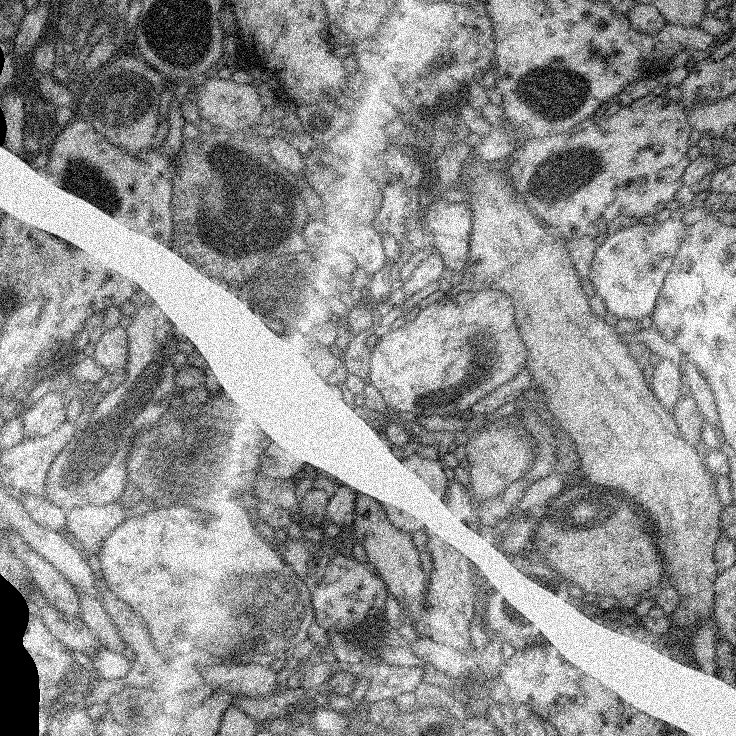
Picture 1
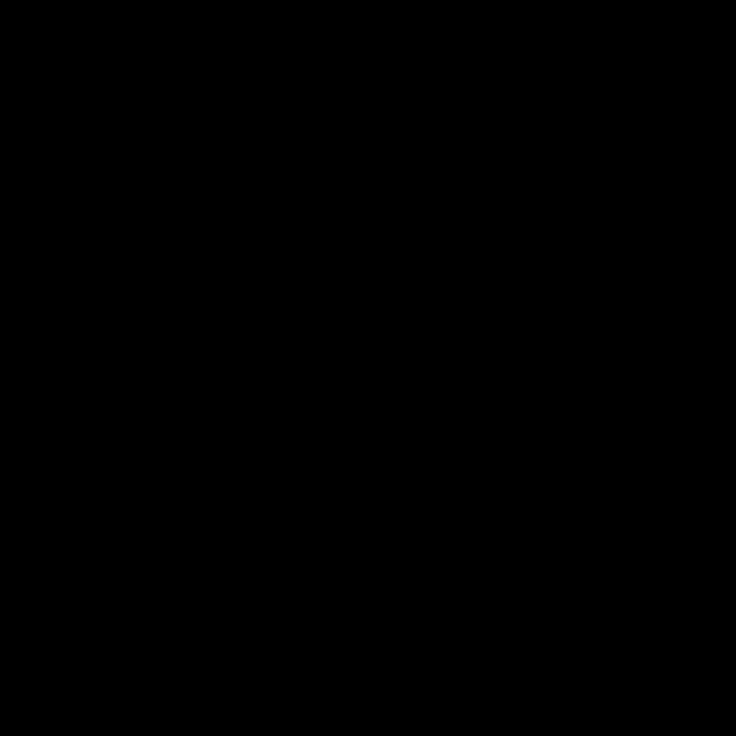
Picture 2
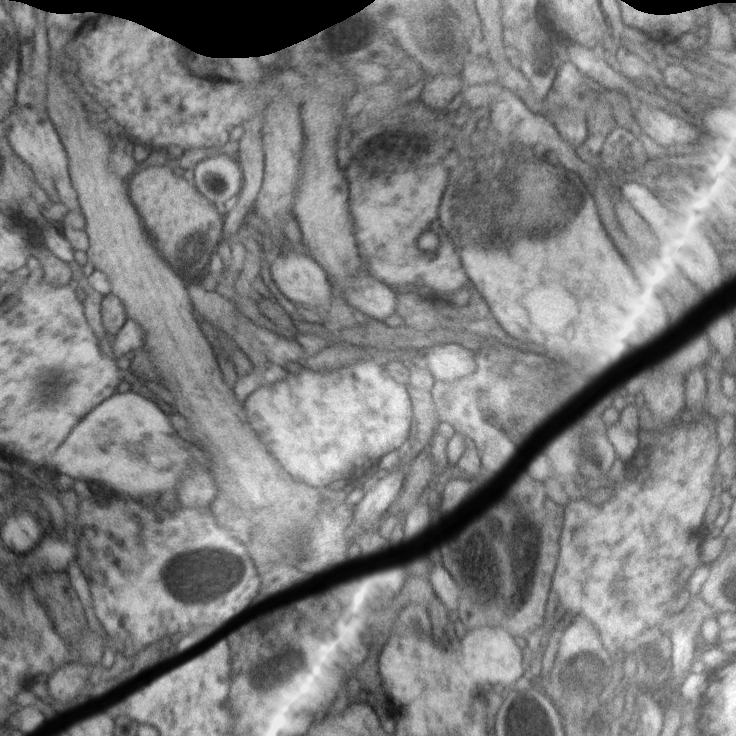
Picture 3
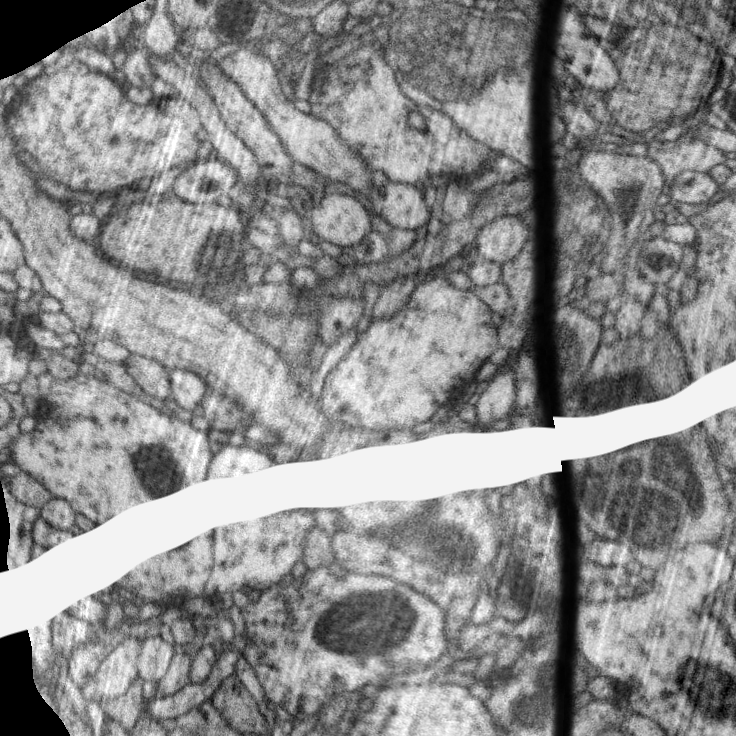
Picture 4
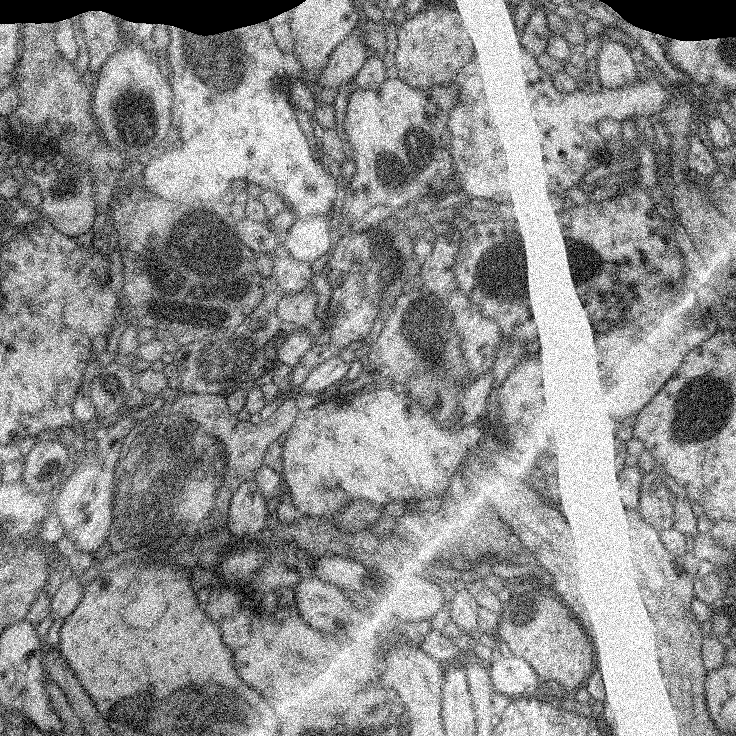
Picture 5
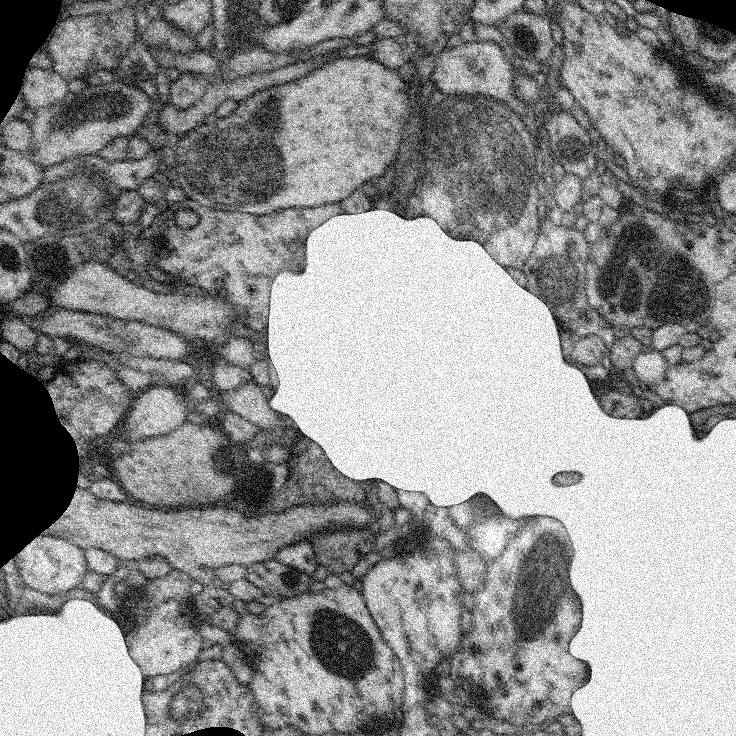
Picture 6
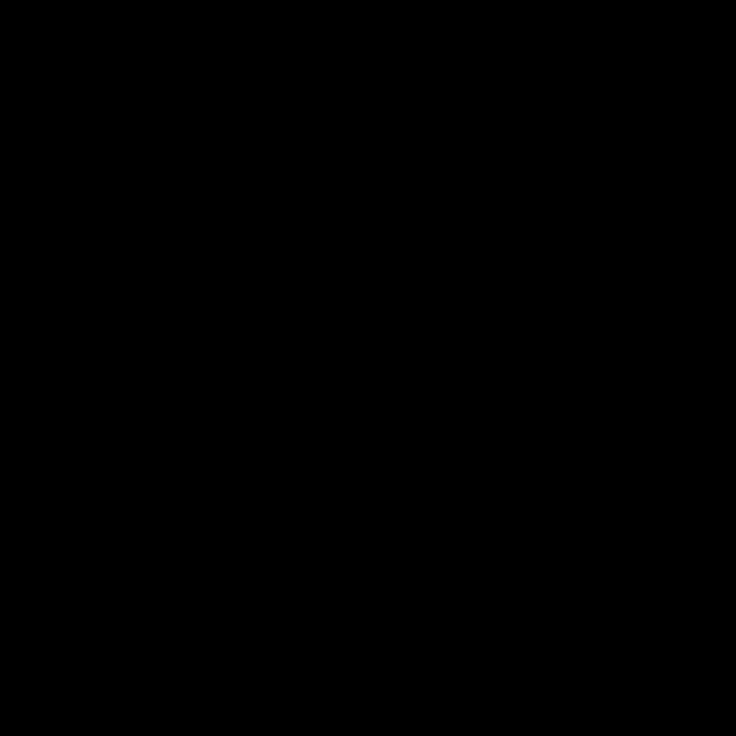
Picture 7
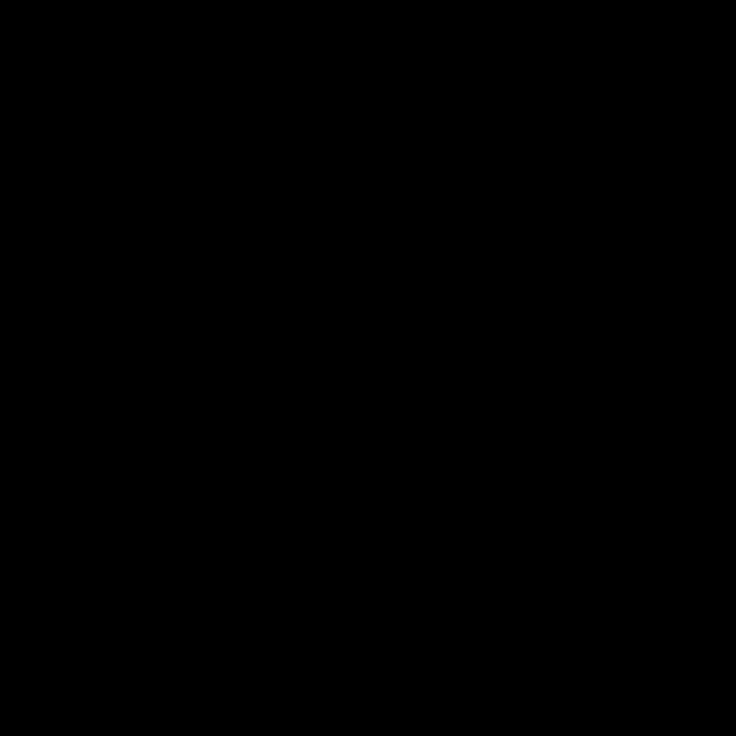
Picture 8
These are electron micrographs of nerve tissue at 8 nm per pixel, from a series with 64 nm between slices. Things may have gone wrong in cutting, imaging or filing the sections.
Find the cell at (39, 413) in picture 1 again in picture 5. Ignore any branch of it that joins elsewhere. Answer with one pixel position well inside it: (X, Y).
(46, 464)

